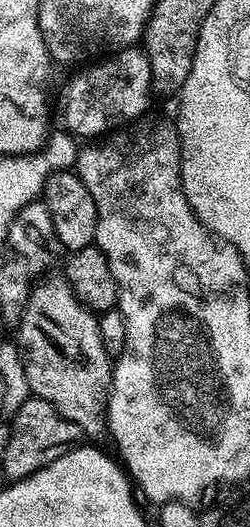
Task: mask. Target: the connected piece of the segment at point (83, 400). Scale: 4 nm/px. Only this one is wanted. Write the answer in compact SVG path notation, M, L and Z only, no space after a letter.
M52 274L44 275L42 279L32 287L31 292L27 295L27 305L24 306L23 312L17 317L17 324L19 324L19 344L23 347L23 376L27 379L28 386L31 387L30 395L32 397L49 402L61 415L65 418L69 418L69 422L77 422L77 426L81 426L81 430L88 437L95 436L99 431L101 433L104 431L107 423L107 398L111 394L113 360L112 357L105 354L105 346L101 346L101 334L99 333L99 321L96 313L86 308L77 298L77 294L73 294L69 282L62 274L51 275Z

